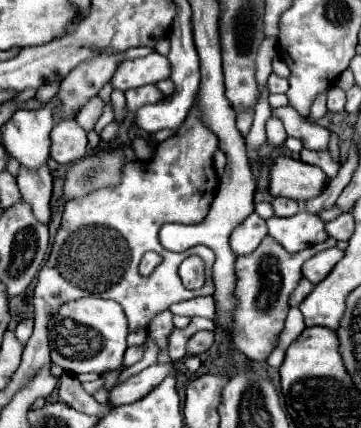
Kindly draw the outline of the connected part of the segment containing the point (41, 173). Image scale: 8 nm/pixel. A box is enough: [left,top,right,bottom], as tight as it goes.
[18,165,52,225]

